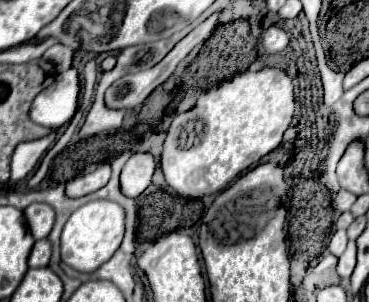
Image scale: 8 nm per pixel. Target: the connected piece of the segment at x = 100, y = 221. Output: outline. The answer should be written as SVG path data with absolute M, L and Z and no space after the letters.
M89 201L65 223L61 233L61 261L79 273L93 273L119 249L125 231L125 211L113 201Z

